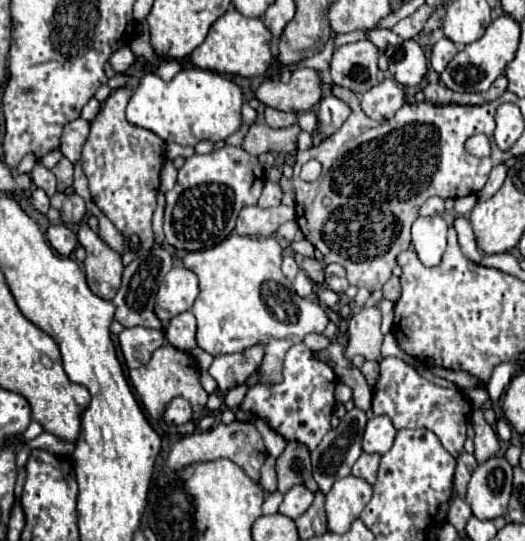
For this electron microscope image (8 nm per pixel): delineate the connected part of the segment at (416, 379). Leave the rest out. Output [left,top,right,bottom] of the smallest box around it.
[373,358,471,458]

